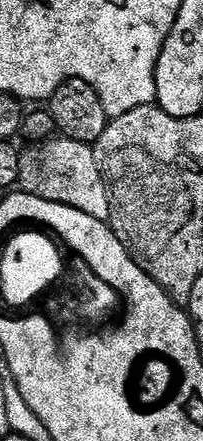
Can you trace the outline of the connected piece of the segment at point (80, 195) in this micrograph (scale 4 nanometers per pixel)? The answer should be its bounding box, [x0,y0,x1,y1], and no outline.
[17,138,109,221]

